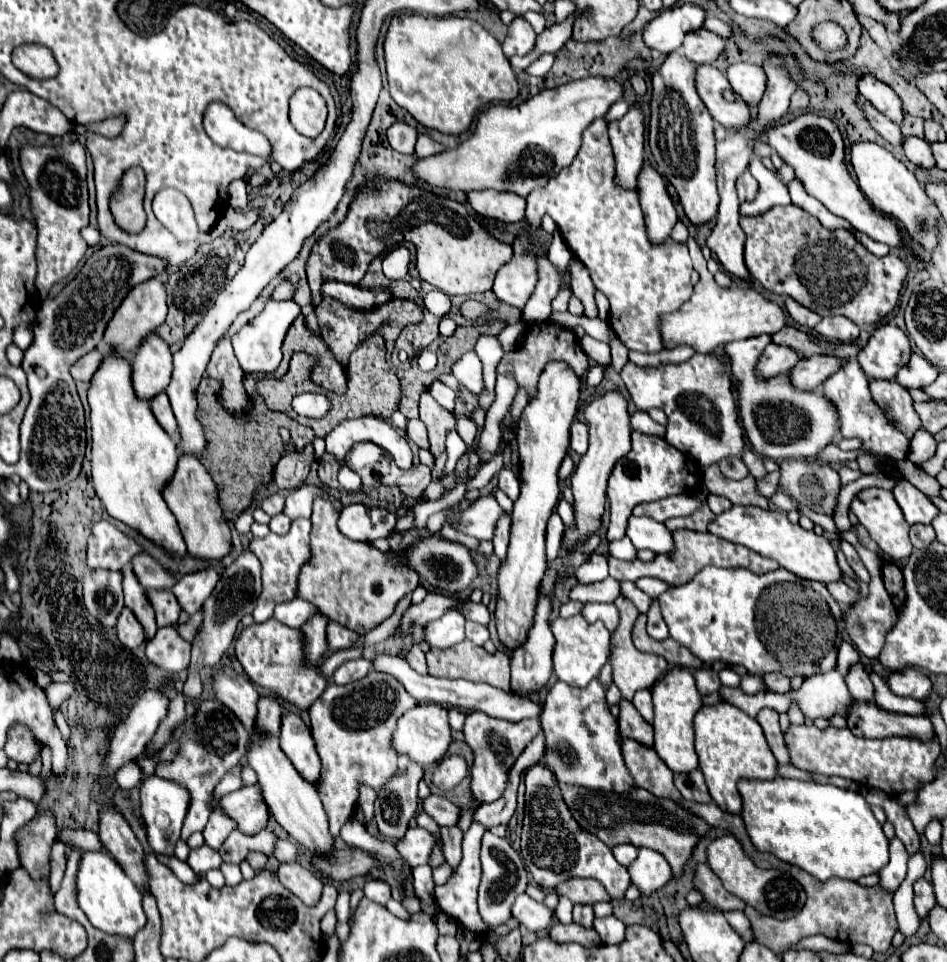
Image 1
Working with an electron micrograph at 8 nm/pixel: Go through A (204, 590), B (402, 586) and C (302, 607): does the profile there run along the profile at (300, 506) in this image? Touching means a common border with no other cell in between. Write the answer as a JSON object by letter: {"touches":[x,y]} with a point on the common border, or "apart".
{"A":"apart","B":{"touches":[312,504]},"C":"apart"}

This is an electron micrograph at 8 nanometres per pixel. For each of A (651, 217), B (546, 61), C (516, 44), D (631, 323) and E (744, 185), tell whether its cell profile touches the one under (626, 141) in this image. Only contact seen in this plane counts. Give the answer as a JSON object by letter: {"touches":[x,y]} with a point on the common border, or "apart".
{"A":{"touches":[638,176]},"B":"apart","C":"apart","D":{"touches":[614,164]},"E":"apart"}

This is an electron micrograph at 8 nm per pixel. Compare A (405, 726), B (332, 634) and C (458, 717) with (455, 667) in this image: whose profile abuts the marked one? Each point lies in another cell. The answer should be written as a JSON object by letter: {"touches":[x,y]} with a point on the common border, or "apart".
{"A":"apart","B":"apart","C":"apart"}

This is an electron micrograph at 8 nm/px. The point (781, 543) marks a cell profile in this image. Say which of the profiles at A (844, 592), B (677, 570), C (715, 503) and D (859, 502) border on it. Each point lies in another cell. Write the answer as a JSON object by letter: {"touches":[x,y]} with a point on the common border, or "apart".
{"A":{"touches":[833,580]},"B":{"touches":[744,546]},"C":{"touches":[723,511]},"D":"apart"}

